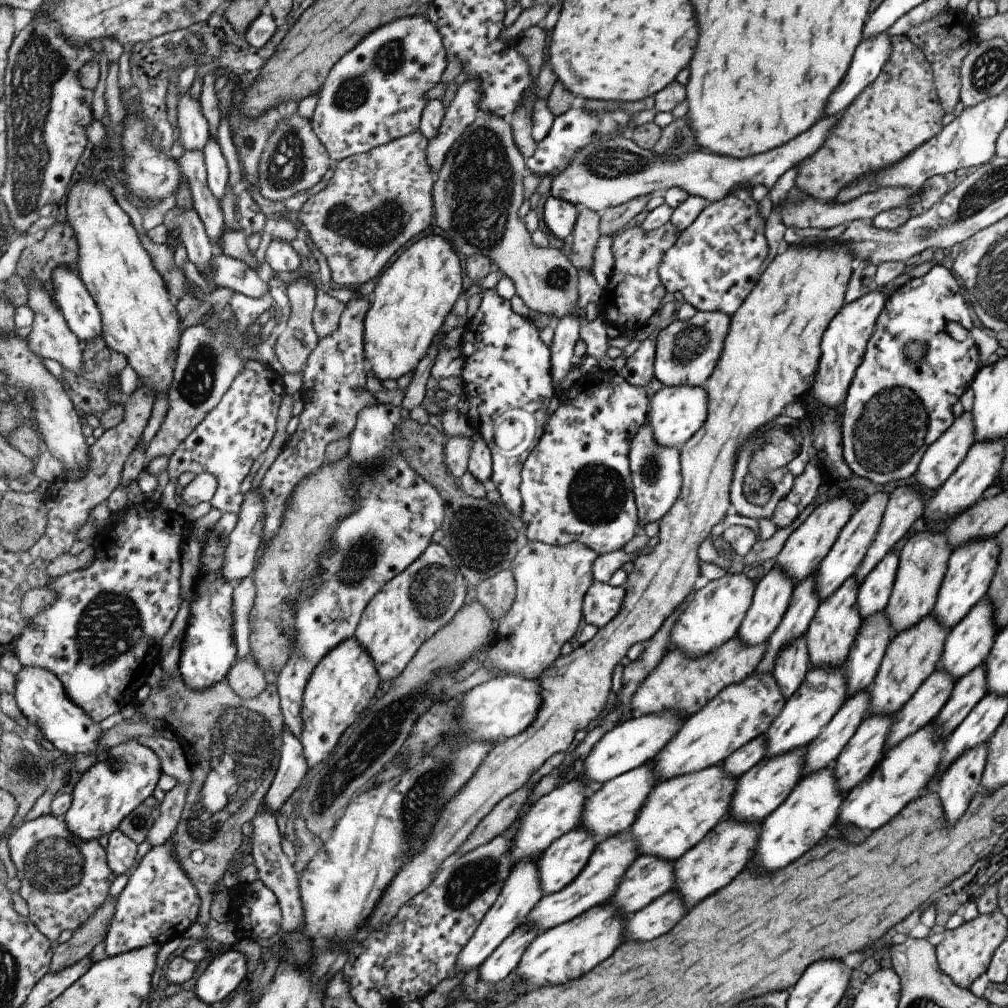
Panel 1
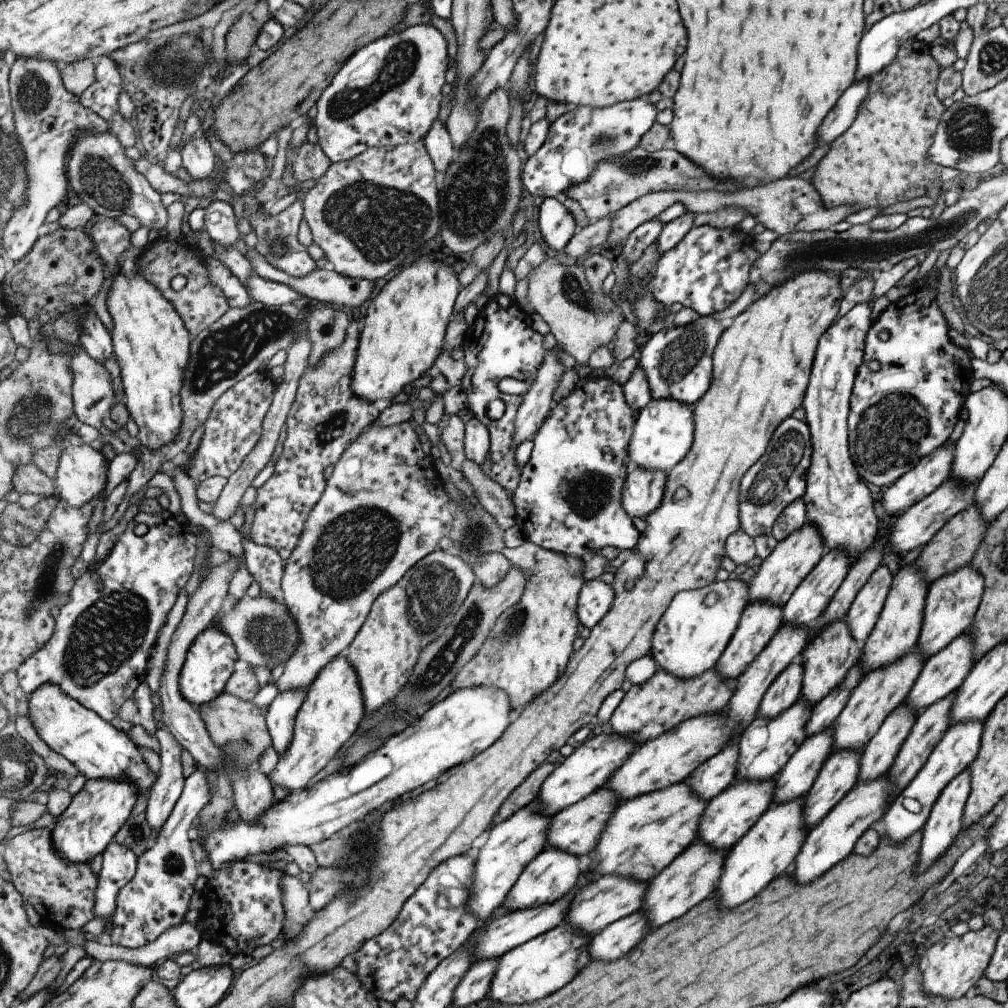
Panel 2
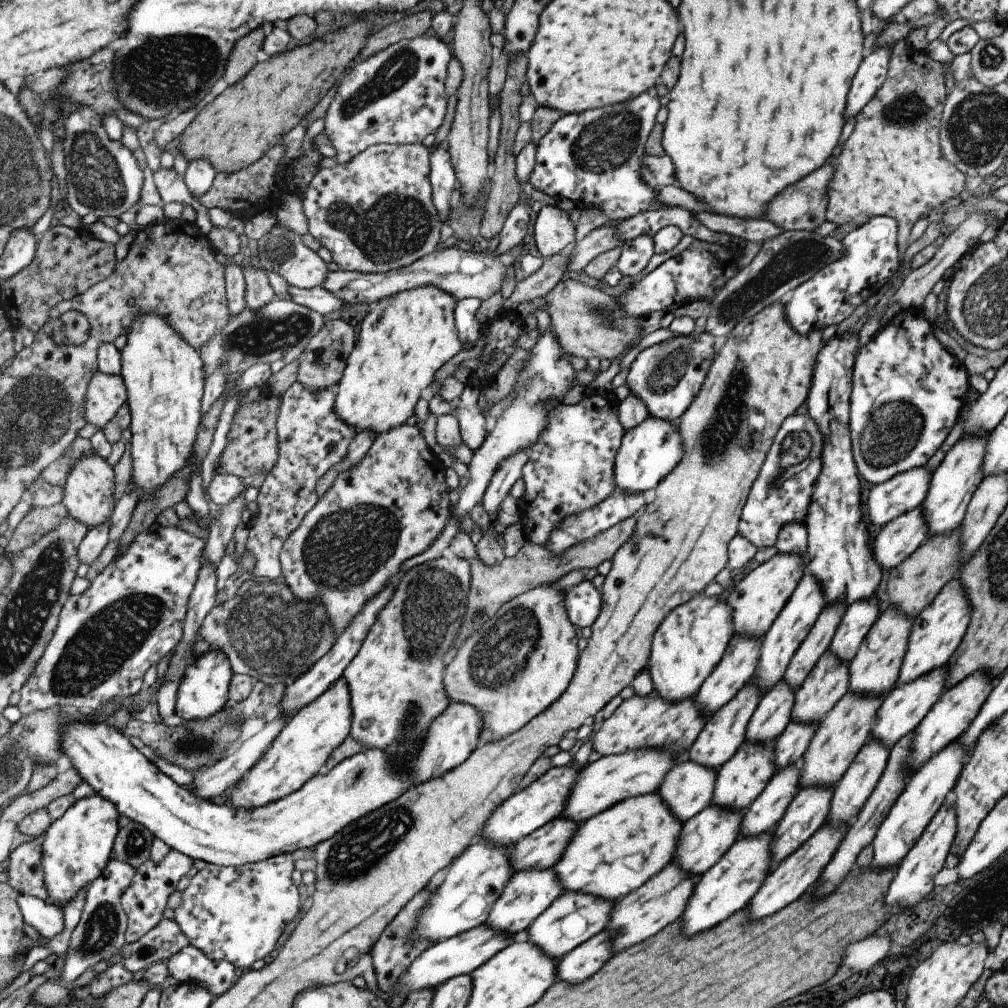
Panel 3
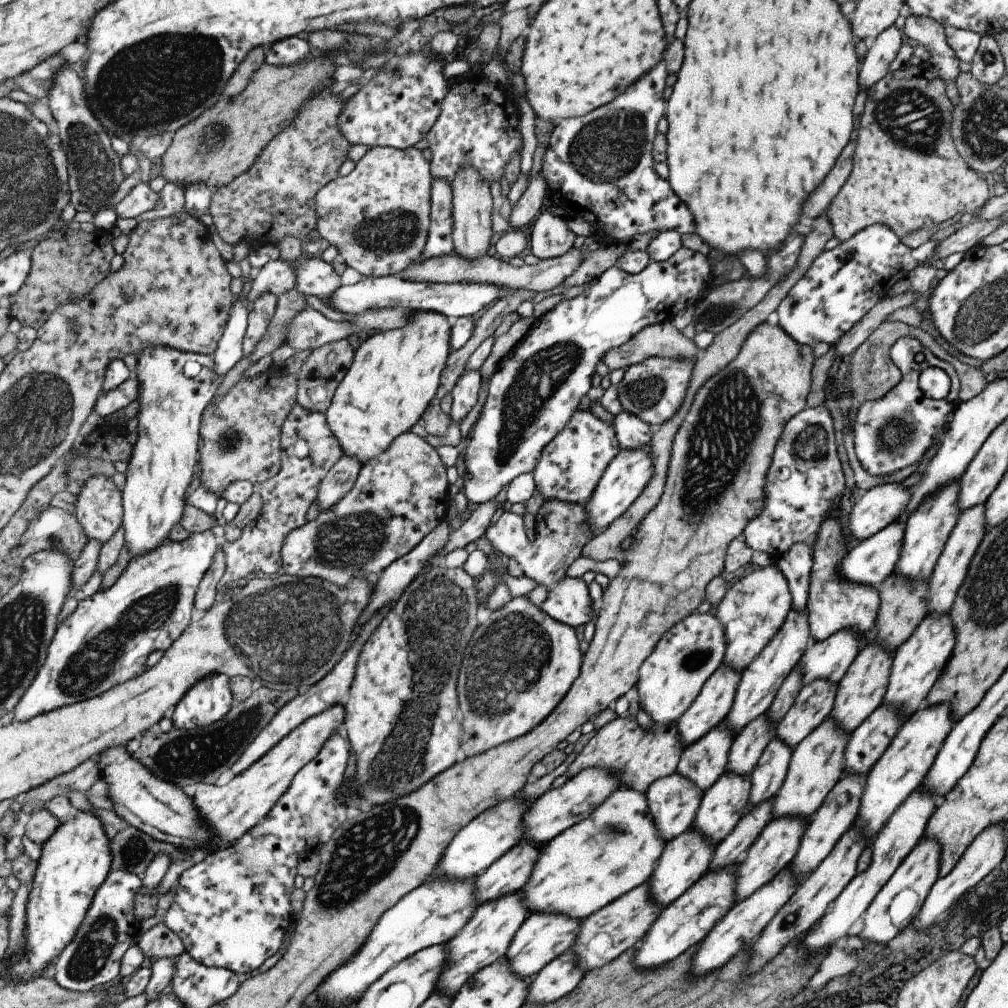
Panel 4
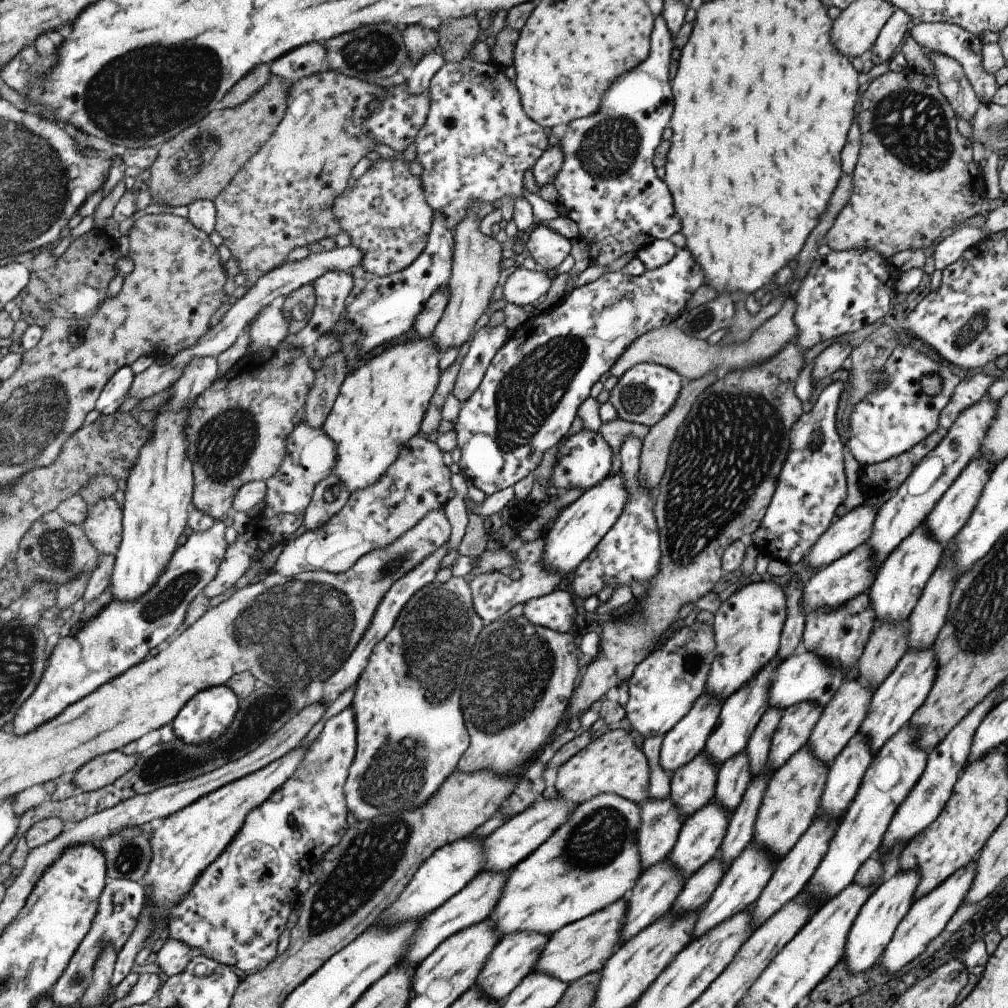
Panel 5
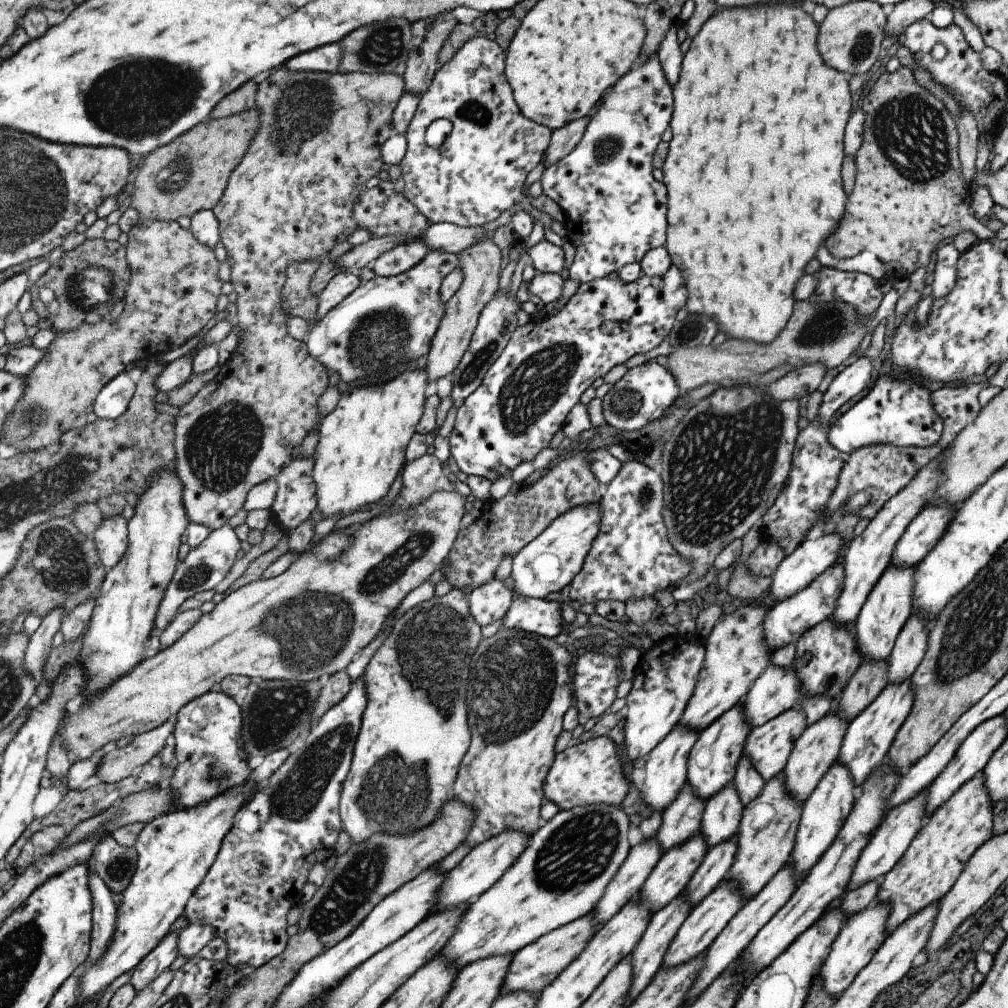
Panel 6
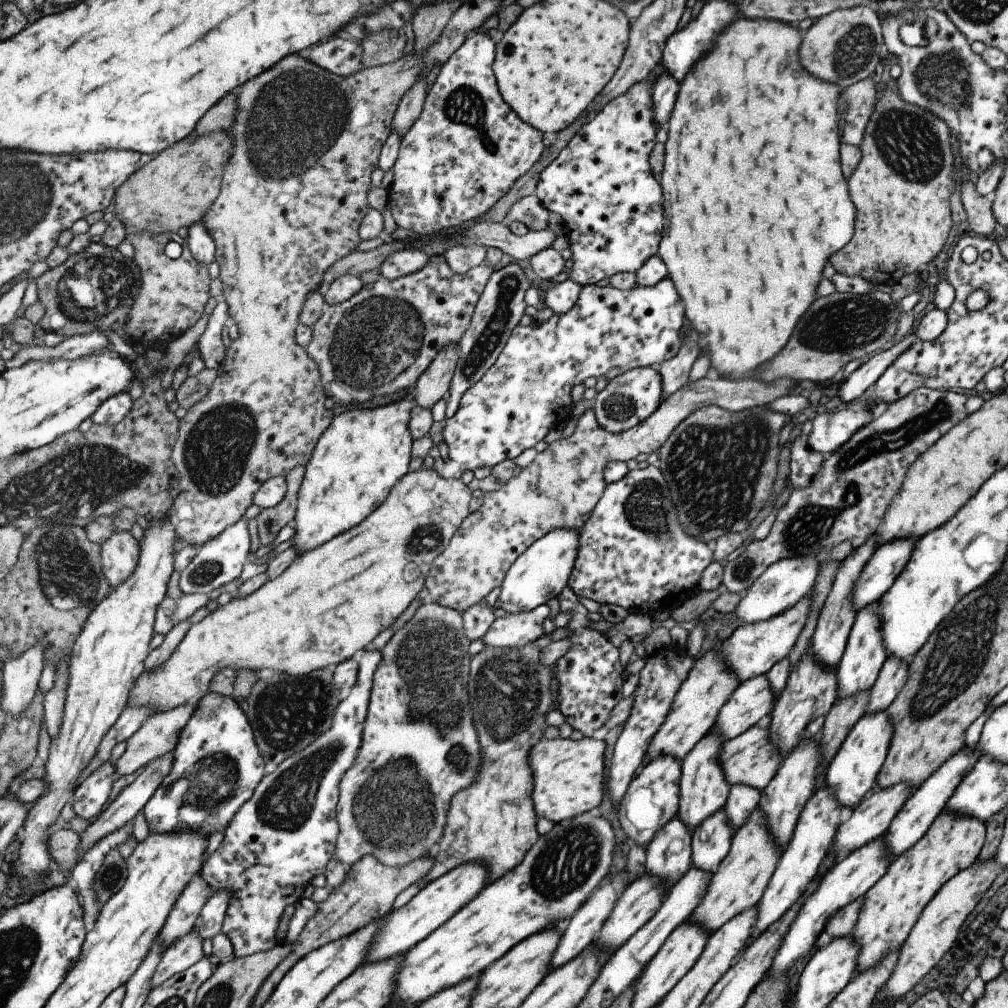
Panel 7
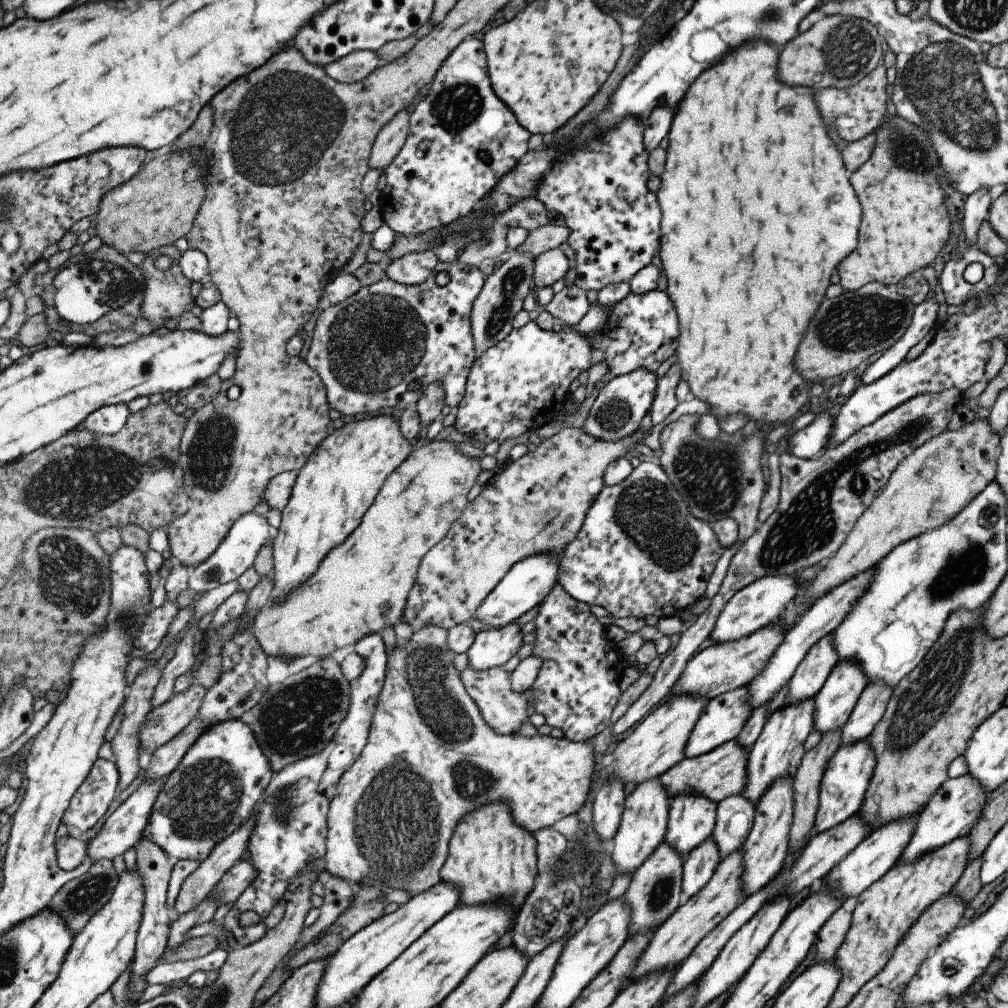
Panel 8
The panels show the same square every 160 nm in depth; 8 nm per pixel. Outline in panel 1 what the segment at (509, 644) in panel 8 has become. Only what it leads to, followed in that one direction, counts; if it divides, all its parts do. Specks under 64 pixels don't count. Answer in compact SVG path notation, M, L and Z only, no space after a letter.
M591 583L582 600L582 616L586 624L604 627L622 605L624 590L607 583Z

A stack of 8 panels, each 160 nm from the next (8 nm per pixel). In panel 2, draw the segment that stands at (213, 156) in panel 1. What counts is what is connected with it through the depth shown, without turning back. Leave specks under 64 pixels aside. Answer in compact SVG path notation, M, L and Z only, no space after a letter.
M214 200L205 208L205 228L215 244L235 246L239 240L239 228L233 204Z

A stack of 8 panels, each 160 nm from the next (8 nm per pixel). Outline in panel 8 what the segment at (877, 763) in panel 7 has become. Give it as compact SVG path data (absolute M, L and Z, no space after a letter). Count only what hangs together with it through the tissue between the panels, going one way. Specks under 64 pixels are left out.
M867 738L841 745L829 759L818 790L818 809L814 818L813 833L830 829L860 809L869 784L876 758Z

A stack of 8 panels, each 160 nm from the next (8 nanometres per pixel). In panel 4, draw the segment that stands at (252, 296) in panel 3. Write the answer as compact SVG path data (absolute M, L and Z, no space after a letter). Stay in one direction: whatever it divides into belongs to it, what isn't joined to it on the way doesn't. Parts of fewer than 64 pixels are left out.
M263 293L253 302L249 313L249 326L244 340L244 356L249 356L263 338L270 322L275 317L278 296L275 293Z

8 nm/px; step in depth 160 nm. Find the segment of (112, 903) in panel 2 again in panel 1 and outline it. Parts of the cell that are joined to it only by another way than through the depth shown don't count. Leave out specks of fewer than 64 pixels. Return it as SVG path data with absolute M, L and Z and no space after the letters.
M120 828L115 829L108 840L106 851L108 852L108 863L119 875L125 874L137 858L137 842Z

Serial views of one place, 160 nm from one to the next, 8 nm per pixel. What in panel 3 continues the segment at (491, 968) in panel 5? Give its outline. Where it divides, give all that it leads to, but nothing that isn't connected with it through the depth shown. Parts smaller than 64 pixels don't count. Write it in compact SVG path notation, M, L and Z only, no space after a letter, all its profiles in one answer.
M563 891L526 928L527 940L533 946L539 947L547 956L560 959L578 944L605 930L614 902L579 891Z

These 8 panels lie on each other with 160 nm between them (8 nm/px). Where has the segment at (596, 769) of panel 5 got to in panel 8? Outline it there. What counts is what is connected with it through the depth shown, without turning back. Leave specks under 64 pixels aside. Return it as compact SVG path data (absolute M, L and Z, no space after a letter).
M423 623L420 627L412 630L409 640L404 646L395 645L389 652L387 672L384 675L384 684L379 703L376 706L367 746L365 746L359 760L341 777L337 794L332 800L328 814L326 872L344 878L353 886L359 883L381 881L389 888L403 889L411 898L413 895L427 891L428 888L441 882L440 868L444 864L451 833L458 820L463 819L473 809L492 803L495 799L503 799L509 805L513 824L523 827L533 834L540 828L550 827L557 820L561 820L563 816L577 812L585 802L585 797L589 792L591 774L593 774L593 766L595 765L593 745L589 741L572 741L563 737L551 737L550 735L537 734L529 738L498 735L492 728L489 728L489 725L480 715L477 706L467 694L460 679L460 672L453 667L455 653L448 647L448 630L435 623Z

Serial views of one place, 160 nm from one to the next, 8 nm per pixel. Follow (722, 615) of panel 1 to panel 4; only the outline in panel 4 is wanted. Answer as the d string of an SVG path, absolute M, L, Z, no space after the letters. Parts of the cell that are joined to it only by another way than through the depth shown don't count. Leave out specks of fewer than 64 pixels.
M709 613L688 614L661 635L639 667L636 682L639 707L647 712L654 726L672 723L687 710L703 683L722 663L725 645L723 627Z

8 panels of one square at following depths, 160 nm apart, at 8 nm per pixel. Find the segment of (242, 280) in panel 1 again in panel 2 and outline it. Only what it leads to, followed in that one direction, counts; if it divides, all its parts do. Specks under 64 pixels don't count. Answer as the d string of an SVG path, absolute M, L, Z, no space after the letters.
M255 273L244 284L253 300L266 305L310 304L312 301L290 286L276 283Z

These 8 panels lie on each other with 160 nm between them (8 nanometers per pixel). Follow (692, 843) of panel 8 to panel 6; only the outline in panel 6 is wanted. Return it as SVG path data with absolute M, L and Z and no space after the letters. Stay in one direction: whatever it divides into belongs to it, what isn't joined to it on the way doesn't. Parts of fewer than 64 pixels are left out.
M741 702L734 704L699 732L695 744L689 751L685 783L689 783L694 793L699 795L704 802L732 780L735 766L742 755L746 736L752 729L744 719L744 712L740 704Z

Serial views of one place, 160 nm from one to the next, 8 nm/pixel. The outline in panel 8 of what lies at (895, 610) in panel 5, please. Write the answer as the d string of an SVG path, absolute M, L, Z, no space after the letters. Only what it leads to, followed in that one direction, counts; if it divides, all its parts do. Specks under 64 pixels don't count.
M838 660L813 697L812 728L820 734L840 728L851 714L867 682L865 673L855 661Z

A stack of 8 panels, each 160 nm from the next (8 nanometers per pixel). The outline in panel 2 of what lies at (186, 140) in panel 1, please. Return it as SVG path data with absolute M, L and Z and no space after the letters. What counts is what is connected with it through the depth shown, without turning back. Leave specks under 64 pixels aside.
M201 133L191 139L182 148L183 166L189 172L192 180L207 178L215 169L215 152L211 142Z

